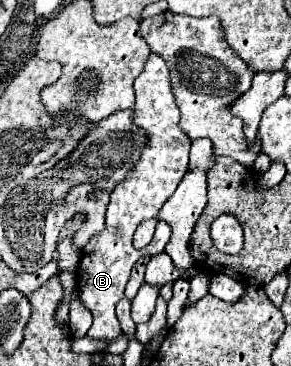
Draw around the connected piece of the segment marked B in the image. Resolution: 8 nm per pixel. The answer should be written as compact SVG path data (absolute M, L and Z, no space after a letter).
M154 53L148 57L144 71L134 81L134 89L136 89L134 121L138 127L146 129L146 133L150 135L150 143L142 151L142 157L134 165L132 173L116 185L116 189L110 197L108 209L106 209L106 229L100 235L92 237L90 243L82 249L82 259L76 269L78 299L94 315L94 323L88 329L88 337L104 341L108 345L122 335L122 327L120 327L114 307L124 297L124 287L130 279L132 267L138 263L140 257L162 253L170 241L172 227L166 221L158 221L156 233L144 249L134 249L132 235L144 219L158 217L158 211L174 193L178 179L182 179L182 175L186 173L188 153L190 153L190 145L192 145L192 139L178 125L180 111L176 107L176 101L174 101L174 95L170 89L168 67L162 61L162 57L158 57Z

